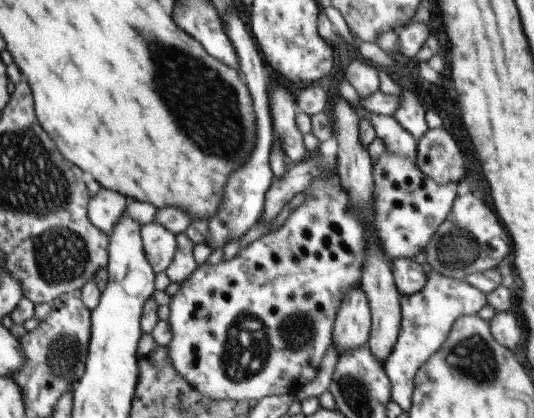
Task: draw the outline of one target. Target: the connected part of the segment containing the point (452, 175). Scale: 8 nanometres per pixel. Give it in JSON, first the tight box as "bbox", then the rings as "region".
{"bbox":[414,127,465,184],"region":[[[442,127],[428,129],[417,140],[414,163],[435,184],[458,182],[465,174],[461,152]]]}

